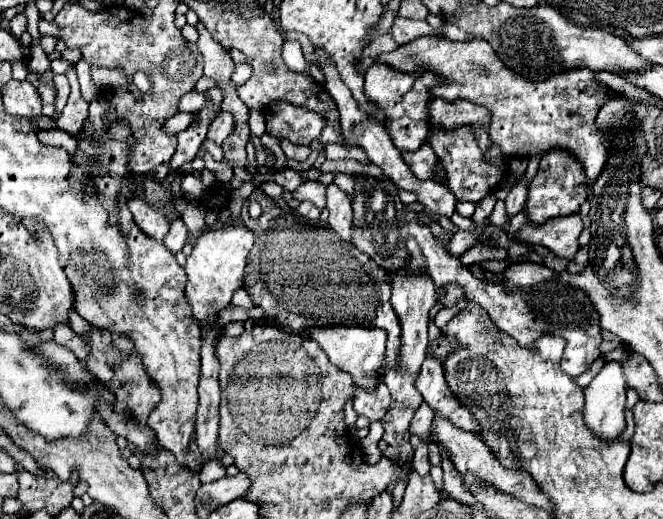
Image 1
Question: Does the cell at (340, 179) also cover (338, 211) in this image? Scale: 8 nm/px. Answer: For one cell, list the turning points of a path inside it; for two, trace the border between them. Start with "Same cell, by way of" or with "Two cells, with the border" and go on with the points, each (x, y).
Two cells, with the border (332, 182), (335, 183), (337, 187), (340, 187), (343, 191), (345, 191), (345, 193), (350, 198), (352, 198)

